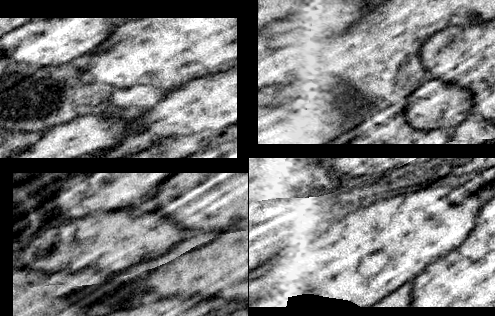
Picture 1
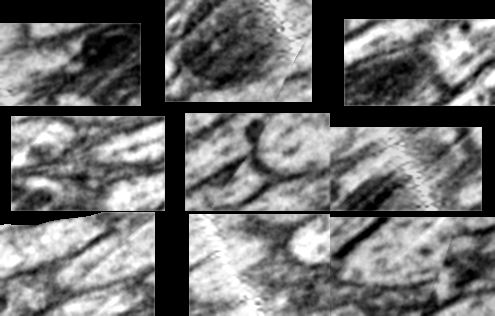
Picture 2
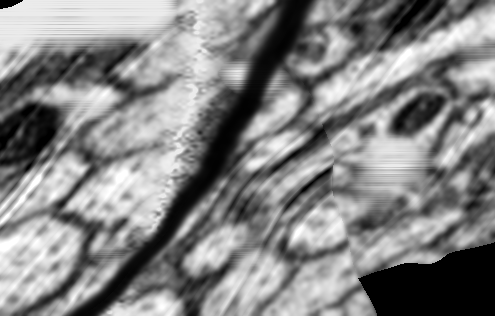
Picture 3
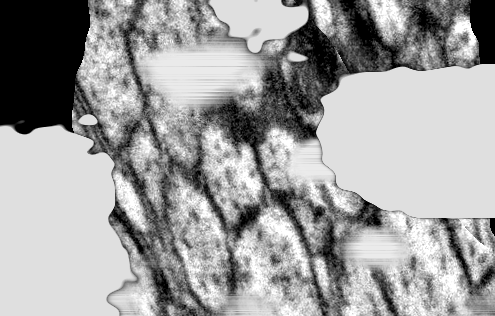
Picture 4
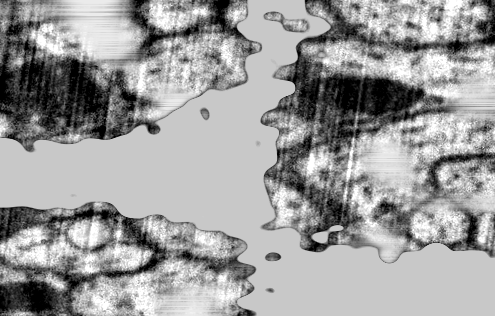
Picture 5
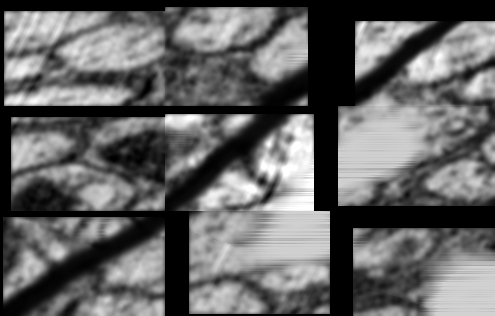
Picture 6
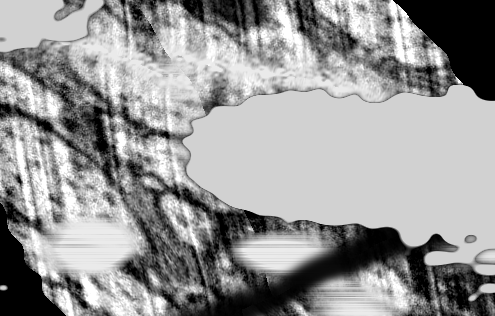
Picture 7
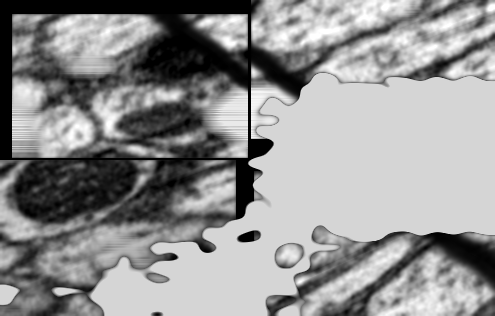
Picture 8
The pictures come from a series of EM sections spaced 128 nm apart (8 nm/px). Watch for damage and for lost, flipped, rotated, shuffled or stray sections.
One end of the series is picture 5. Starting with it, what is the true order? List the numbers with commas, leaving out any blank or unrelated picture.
5, 1, 8, 4, 6, 2, 7, 3

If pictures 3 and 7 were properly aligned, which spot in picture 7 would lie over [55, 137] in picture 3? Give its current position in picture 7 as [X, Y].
[222, 13]

